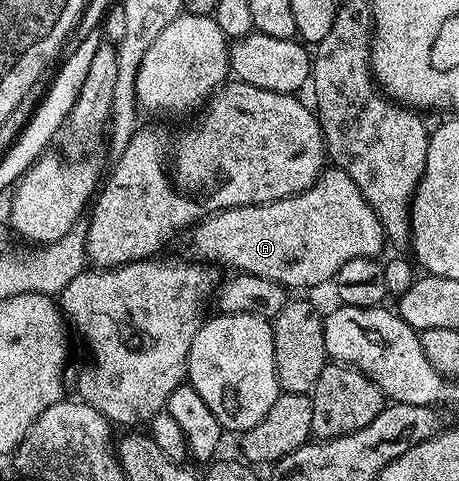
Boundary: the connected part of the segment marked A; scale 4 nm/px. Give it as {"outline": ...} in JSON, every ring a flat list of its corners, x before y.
{"outline":[[332,165,326,166,321,176,309,186,306,191,298,195,292,195,286,199,279,201,271,201,270,203,260,203,258,207,228,207,225,211,214,211,205,216,192,228,193,234,193,251,198,260,204,261,210,265,222,265,226,263,232,270,237,273,246,275,258,275,259,277,267,277,271,281,280,283,286,289,292,287,317,287,320,283,336,280,339,269,343,269,343,265,347,265,347,261,351,261,355,257,367,257,368,259,380,256,381,250,387,247,385,238,385,230,379,221,379,217,375,213,375,209,371,207,363,197,363,193,359,193,359,189,355,185,355,181,351,181,351,177,347,177,347,173,339,167]]}

